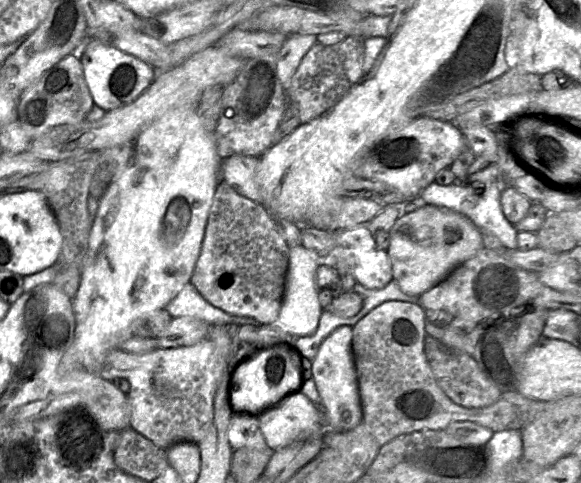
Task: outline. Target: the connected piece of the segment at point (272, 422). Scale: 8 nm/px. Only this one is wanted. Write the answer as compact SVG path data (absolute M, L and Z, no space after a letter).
M297 394L257 414L260 429L270 449L276 451L303 442L323 429L318 412L304 394Z

